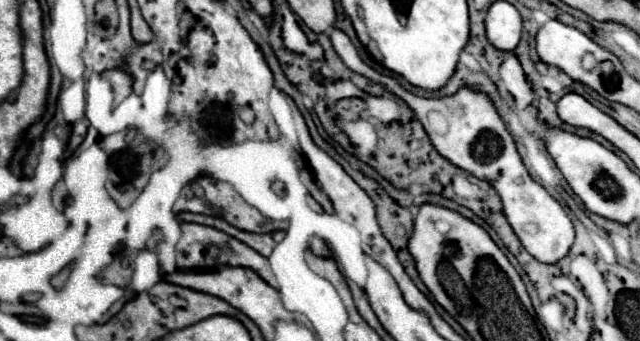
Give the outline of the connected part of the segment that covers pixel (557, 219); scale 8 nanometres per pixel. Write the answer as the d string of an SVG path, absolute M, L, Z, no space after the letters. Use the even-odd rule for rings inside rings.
M333 27L329 31L329 37L331 37L335 51L339 53L339 57L343 59L343 63L349 69L353 69L359 75L365 75L367 79L371 79L375 83L381 83L391 93L401 97L415 111L415 115L423 123L431 143L445 159L449 159L457 167L473 173L477 179L489 181L495 187L495 191L499 193L499 197L503 201L503 213L505 213L509 225L513 227L513 231L519 237L519 241L523 243L523 247L537 261L557 263L559 259L563 259L569 253L573 239L575 239L575 229L573 229L569 215L539 183L535 183L531 179L531 175L527 173L527 169L519 157L513 137L509 135L501 115L497 113L497 109L487 93L471 91L471 87L463 87L463 91L449 95L447 99L419 97L419 95L403 89L395 77L383 75L383 73L375 71L373 67L369 67L367 63L363 63L355 45L341 29ZM429 117L441 117L441 119L429 119Z

